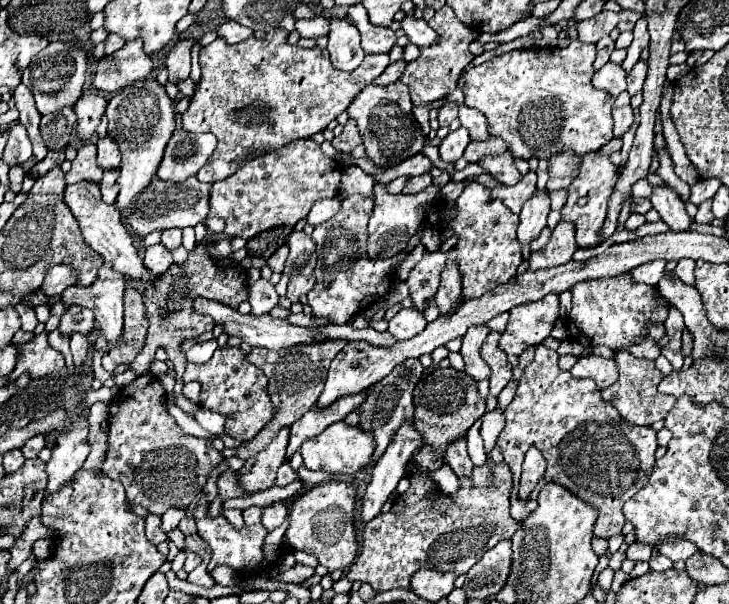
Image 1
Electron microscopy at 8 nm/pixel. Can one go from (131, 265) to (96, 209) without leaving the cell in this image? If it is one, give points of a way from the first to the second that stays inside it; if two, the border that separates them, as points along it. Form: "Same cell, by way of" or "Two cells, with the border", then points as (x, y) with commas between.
Same cell, by way of (132, 263), (113, 240)

